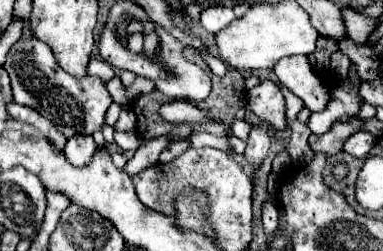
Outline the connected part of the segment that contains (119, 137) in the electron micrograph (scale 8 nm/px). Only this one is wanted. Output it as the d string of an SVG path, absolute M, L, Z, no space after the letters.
M115 132L114 140L116 144L123 150L134 150L136 151L141 145L141 138L137 132Z

